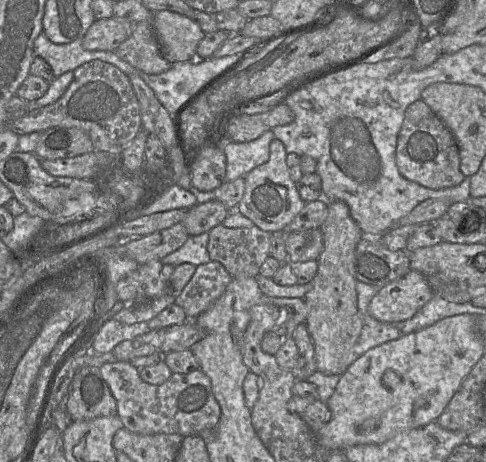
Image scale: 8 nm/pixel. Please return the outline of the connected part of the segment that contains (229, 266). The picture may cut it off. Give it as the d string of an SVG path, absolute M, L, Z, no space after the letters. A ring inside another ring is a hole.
M223 224L208 232L207 250L211 260L219 262L234 278L257 277L264 261L270 256L272 234L256 225L250 228L228 228Z

